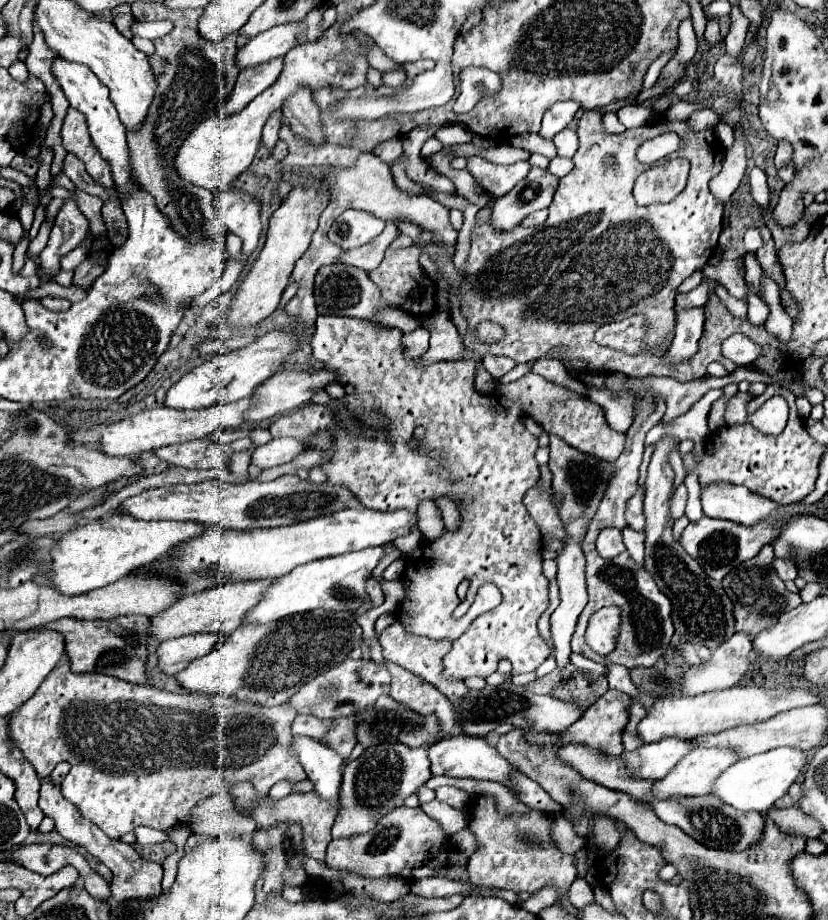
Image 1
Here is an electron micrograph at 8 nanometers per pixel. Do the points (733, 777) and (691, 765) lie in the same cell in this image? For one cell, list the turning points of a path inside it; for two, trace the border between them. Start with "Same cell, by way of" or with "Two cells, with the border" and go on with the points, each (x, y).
Two cells, with the border (711, 794), (711, 789), (714, 787), (715, 781), (728, 768), (730, 768), (731, 765), (736, 764), (736, 762), (739, 762), (741, 759)

